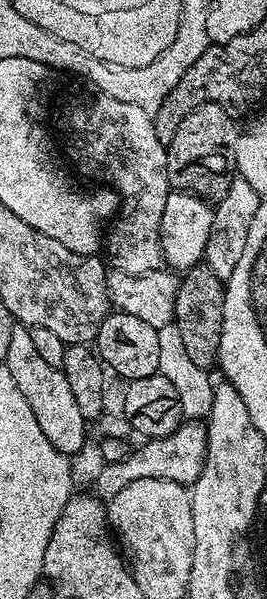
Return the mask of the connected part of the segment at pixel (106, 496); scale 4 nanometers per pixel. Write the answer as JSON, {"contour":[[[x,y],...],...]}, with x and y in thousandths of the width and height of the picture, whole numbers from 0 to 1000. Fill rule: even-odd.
{"contour":[[[708,699],[640,720],[640,726],[532,735],[517,750],[513,745],[487,748],[476,766],[412,770],[375,778],[382,783],[363,790],[360,828],[404,840],[419,830],[446,826],[446,820],[461,820],[461,813],[506,806],[506,800],[625,800],[640,806],[719,813],[768,778],[779,733],[772,711],[749,701]]]}

